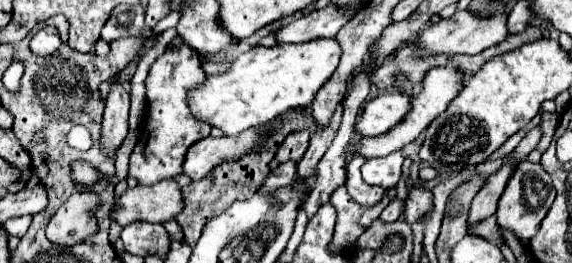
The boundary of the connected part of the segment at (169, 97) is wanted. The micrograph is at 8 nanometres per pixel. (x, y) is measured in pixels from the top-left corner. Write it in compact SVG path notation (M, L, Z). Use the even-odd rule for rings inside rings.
M172 46L156 58L146 78L146 102L148 102L148 118L142 130L142 138L136 144L130 156L130 176L138 178L140 184L156 184L164 178L174 178L182 172L182 162L186 150L200 138L210 134L210 126L192 118L186 90L194 84L204 82L204 70L200 66L200 58L196 50L190 46Z

